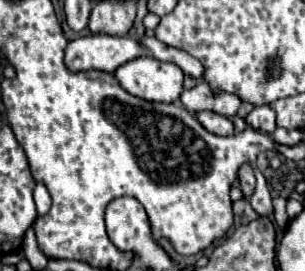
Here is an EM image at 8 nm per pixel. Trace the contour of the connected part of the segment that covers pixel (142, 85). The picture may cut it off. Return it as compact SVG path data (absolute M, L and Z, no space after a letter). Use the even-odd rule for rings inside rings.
M153 57L123 63L115 77L131 95L155 103L173 103L183 91L183 71L175 63L163 63Z

